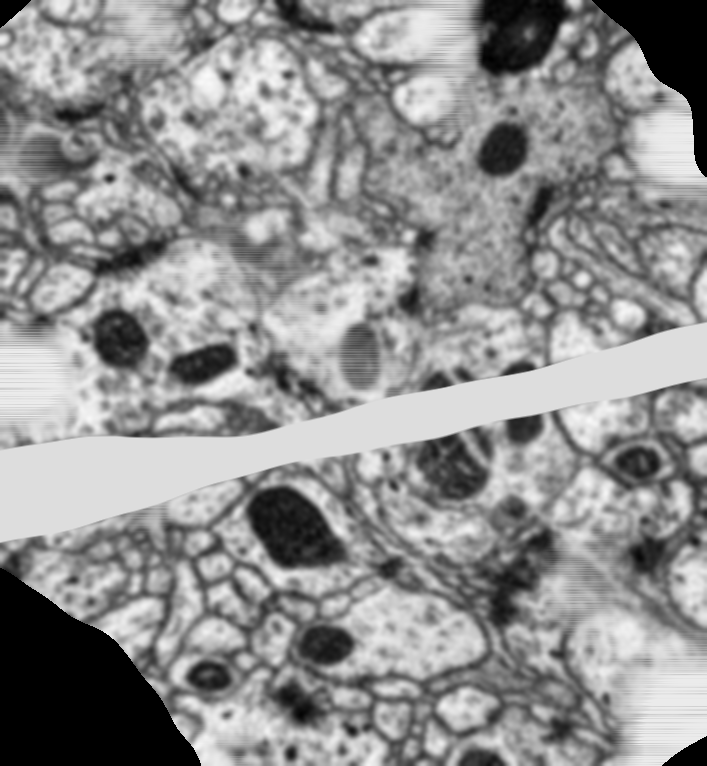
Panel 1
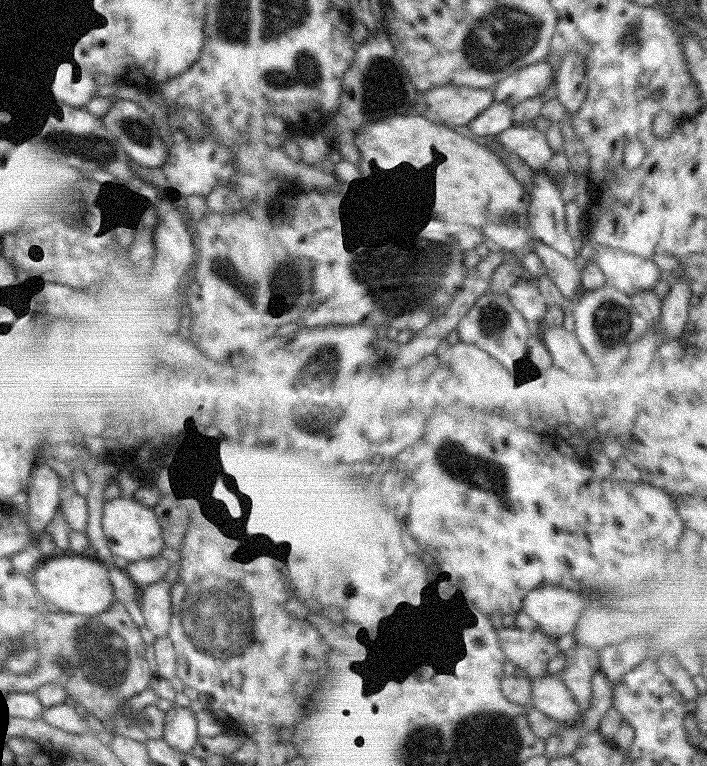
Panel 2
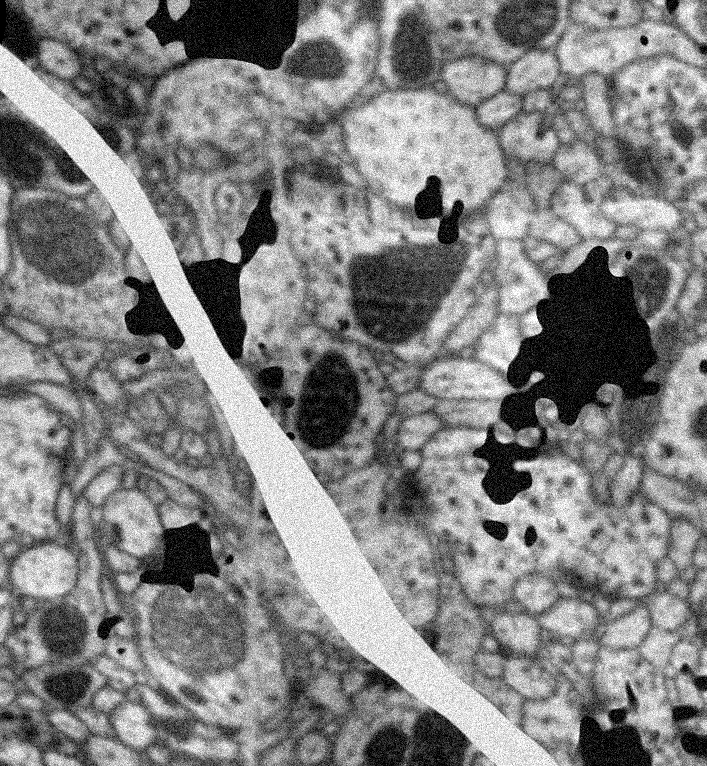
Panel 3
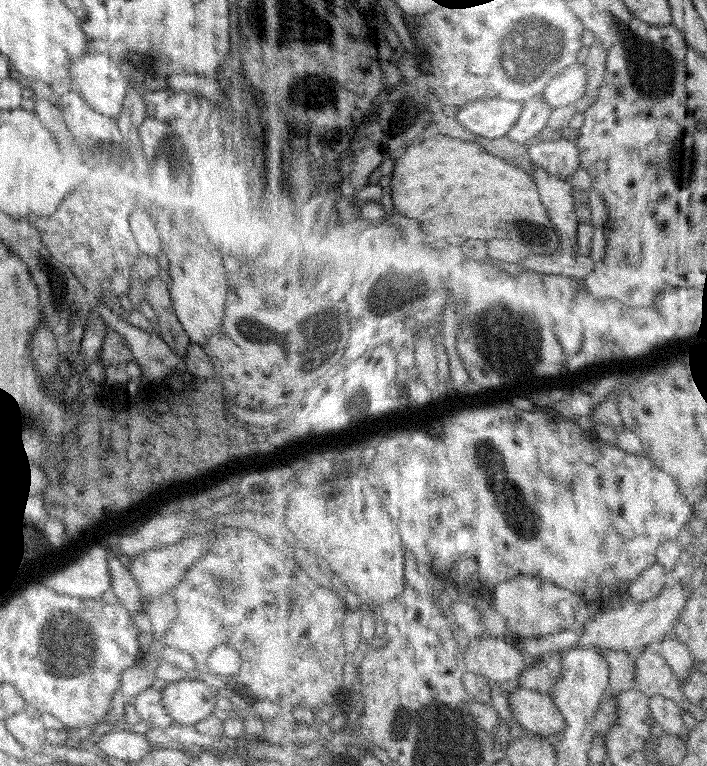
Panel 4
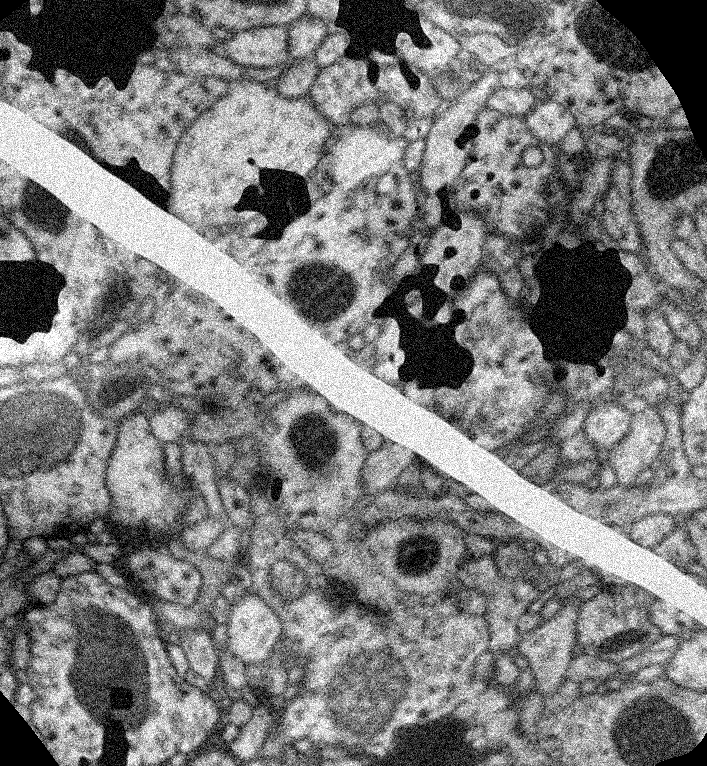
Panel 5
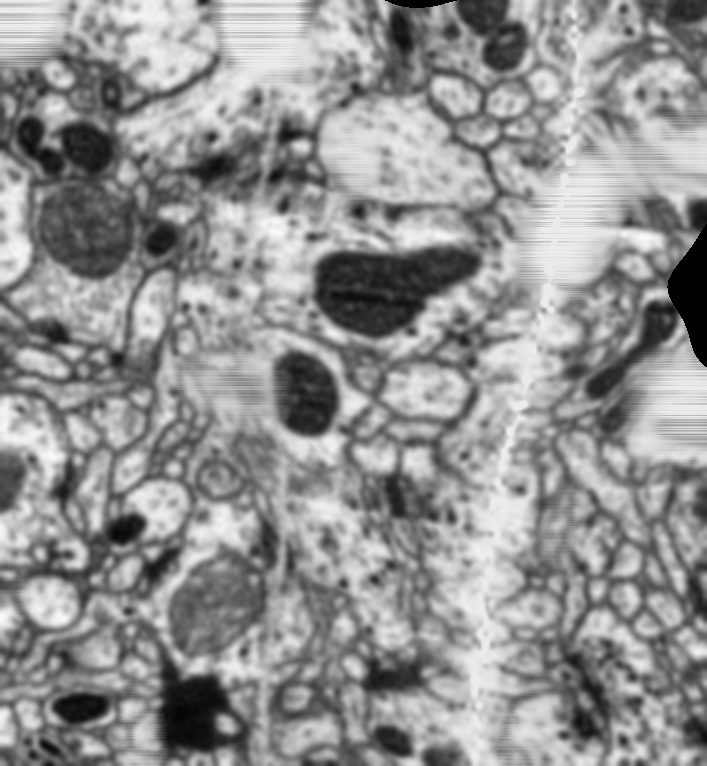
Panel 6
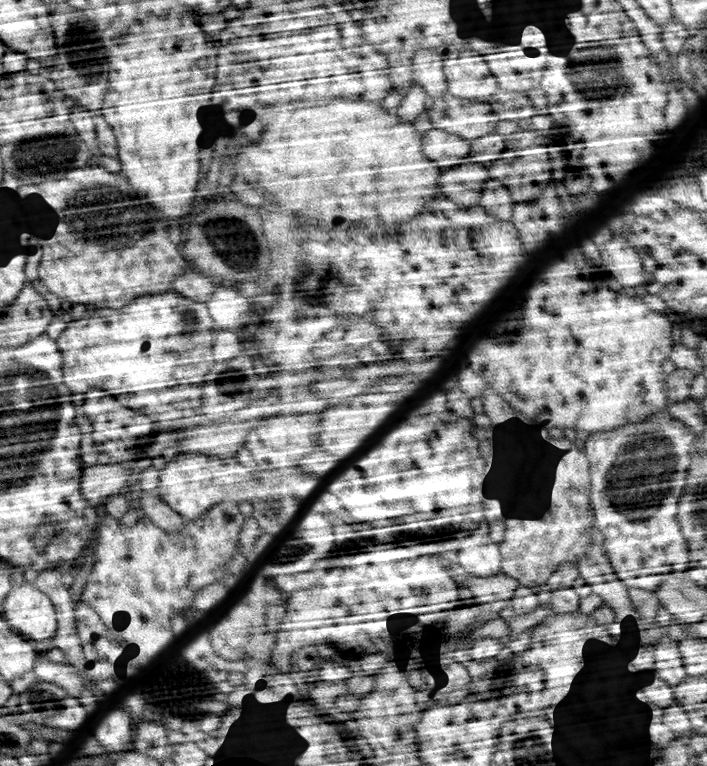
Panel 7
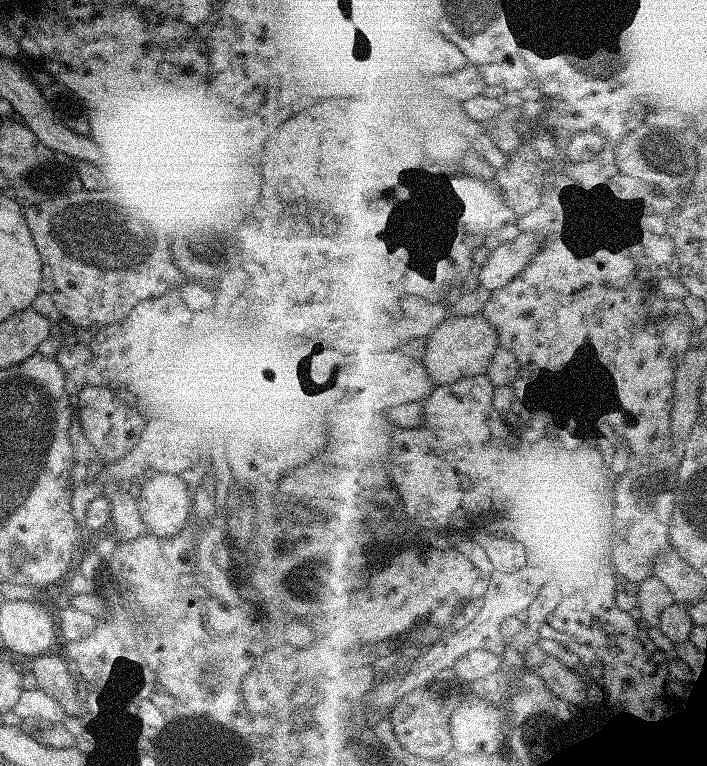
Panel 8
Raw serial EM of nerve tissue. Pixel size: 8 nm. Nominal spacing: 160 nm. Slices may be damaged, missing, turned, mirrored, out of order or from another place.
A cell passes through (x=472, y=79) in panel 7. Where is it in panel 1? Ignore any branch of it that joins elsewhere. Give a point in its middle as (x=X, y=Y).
(x=462, y=710)

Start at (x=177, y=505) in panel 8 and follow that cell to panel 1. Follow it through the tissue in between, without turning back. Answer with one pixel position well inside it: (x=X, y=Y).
(x=424, y=98)

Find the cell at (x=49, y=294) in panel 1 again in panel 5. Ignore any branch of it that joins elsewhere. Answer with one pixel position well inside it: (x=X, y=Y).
(x=608, y=424)

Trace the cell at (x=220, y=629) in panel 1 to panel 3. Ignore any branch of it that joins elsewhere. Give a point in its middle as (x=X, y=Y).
(x=545, y=225)

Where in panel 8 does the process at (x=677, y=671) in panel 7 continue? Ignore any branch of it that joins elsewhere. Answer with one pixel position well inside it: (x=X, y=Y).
(x=677, y=625)

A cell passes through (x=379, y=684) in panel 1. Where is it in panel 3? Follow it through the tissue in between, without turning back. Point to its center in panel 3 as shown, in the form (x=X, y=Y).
(x=570, y=202)

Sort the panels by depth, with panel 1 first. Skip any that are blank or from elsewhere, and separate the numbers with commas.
1, 4, 2, 3, 6, 5, 8, 7

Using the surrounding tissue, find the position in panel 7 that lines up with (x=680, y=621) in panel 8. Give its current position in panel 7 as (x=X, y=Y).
(x=671, y=642)

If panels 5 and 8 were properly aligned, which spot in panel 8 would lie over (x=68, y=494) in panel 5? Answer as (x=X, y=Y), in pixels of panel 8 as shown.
(x=101, y=303)

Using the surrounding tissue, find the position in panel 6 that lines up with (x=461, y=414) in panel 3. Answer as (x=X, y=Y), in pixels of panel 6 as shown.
(x=444, y=433)

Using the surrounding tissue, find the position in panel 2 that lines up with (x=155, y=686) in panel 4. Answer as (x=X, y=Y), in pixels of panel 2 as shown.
(x=164, y=704)

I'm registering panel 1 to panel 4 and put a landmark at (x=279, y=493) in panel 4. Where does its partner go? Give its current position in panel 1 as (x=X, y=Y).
(x=318, y=222)

